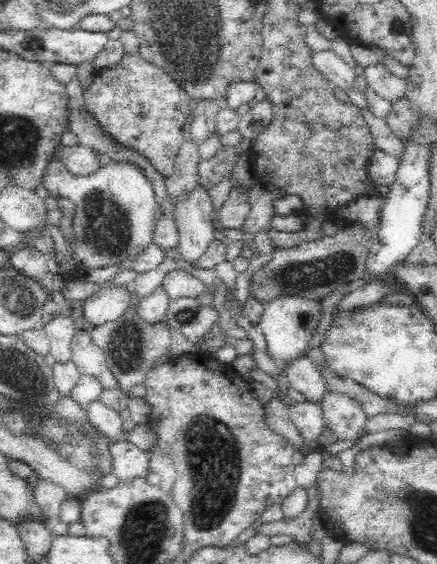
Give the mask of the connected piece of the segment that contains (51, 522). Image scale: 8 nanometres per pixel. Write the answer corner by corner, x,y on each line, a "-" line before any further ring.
43,480
34,487
33,494
46,528
54,536
67,534
68,524
60,518
61,503
67,498
66,490
52,481

